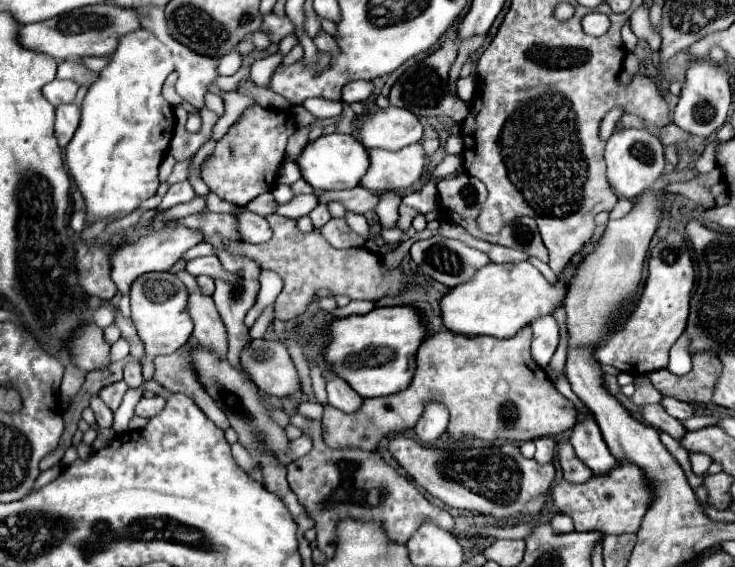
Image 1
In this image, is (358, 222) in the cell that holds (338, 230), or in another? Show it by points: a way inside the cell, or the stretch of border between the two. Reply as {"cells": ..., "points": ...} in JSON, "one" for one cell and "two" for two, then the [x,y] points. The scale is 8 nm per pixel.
{"cells":"two","points":[[345,217],[347,224],[357,234],[364,236],[366,239]]}

